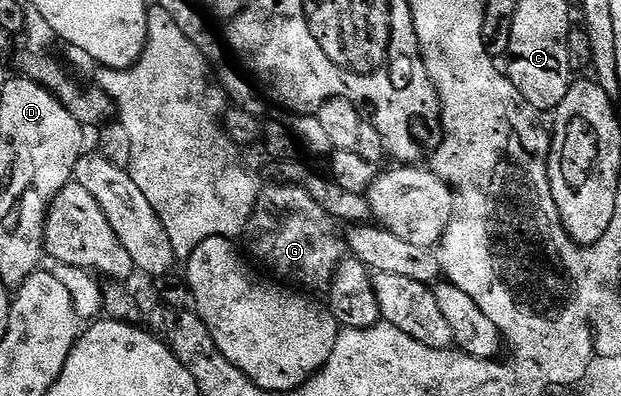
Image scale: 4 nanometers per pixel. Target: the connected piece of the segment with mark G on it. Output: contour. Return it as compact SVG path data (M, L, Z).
M279 183L277 187L263 187L258 193L248 225L251 254L274 275L271 277L287 285L311 293L329 289L348 252L340 232L334 229L337 228L335 221L312 202L303 188L286 183Z

